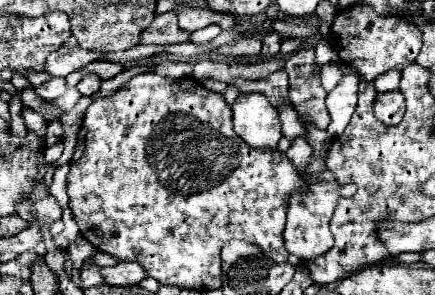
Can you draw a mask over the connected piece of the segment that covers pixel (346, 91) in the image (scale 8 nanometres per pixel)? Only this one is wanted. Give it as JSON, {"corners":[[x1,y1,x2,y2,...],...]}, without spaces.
{"corners":[[348,72,348,74,342,76,340,84,332,92,328,92,326,106,328,106,332,122,326,130,328,130,330,136,342,134,342,130,348,126,348,122,354,114,354,106,356,106,358,82,360,82,360,76]]}

